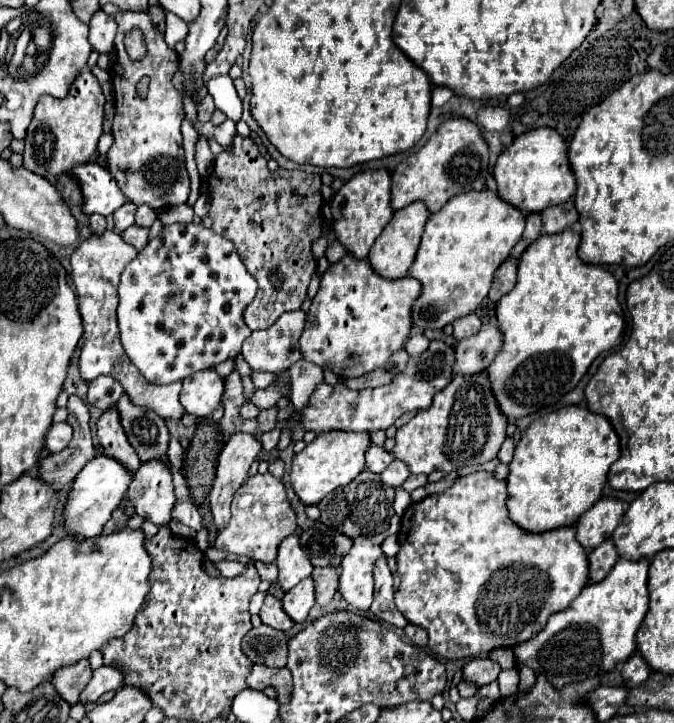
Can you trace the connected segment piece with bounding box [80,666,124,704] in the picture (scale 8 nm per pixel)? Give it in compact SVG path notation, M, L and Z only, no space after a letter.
M102 666L102 668L94 670L90 684L84 688L84 692L80 692L80 702L82 704L96 702L104 692L120 690L122 686L124 686L122 672L118 672L114 666Z

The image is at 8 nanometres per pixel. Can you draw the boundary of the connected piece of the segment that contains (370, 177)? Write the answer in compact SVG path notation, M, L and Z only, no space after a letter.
M368 170L350 178L332 198L332 226L336 240L344 244L348 254L356 258L366 258L370 246L380 236L382 228L392 218L394 210L390 208L390 174L386 170Z

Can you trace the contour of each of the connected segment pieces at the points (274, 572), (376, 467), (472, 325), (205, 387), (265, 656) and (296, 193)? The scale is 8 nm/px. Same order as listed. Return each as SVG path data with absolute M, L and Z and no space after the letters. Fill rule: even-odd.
M256 562L256 569L260 574L261 580L275 581L278 575L278 568L275 562L264 564L264 562Z
M370 446L366 450L366 470L370 470L370 472L380 474L392 460L394 460L394 456L380 446Z
M470 314L470 316L464 316L460 320L454 322L454 338L456 340L462 340L462 338L468 338L472 334L476 334L480 330L482 322L476 314Z
M210 368L182 380L180 404L186 414L204 418L210 416L220 406L222 392L224 392L224 380Z
M258 626L252 628L244 640L242 650L252 660L252 664L264 664L270 668L284 668L286 666L286 636L280 630Z
M236 136L232 150L224 150L214 162L214 168L208 176L210 218L214 220L212 230L234 242L244 266L258 280L258 286L260 286L256 298L244 312L244 320L252 330L262 330L262 328L272 326L284 312L298 310L306 298L310 276L314 274L314 268L316 268L316 262L312 258L312 242L320 236L320 224L322 224L320 186L322 186L322 182L320 182L320 176L316 176L316 174L304 174L300 170L290 172L290 170L282 170L282 168L278 168L276 172L270 172L266 166L266 158L260 156L260 150L252 142L252 138ZM274 268L284 278L284 284L280 290L274 290L274 286L268 278L270 270L274 270Z

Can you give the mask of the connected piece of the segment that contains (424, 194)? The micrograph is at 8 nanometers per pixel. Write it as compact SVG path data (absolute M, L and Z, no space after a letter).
M450 118L438 126L430 140L392 172L392 208L400 210L422 200L428 212L438 212L448 198L470 190L484 190L488 176L488 146L480 128L466 118Z

